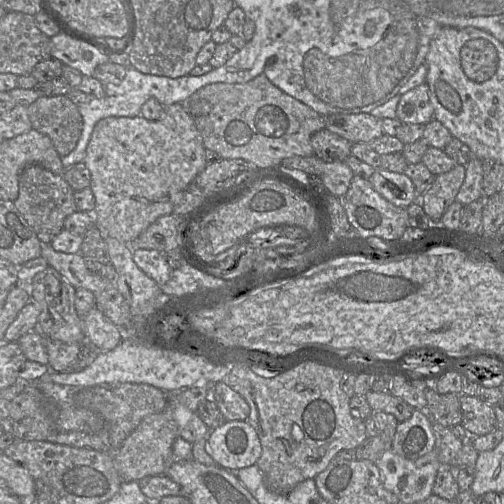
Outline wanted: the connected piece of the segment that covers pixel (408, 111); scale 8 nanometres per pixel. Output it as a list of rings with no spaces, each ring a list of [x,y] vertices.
[[[426,83],[401,95],[396,109],[396,119],[402,124],[427,124],[434,119],[434,109]]]

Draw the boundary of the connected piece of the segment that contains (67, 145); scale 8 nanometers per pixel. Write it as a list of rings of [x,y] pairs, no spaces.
[[[40,96],[28,106],[33,129],[47,135],[61,157],[77,146],[83,130],[80,109],[68,96]]]

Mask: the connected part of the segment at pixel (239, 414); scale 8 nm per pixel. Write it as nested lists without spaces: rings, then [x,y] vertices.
[[[224,382],[211,387],[211,399],[216,403],[226,421],[246,421],[250,407],[245,399]]]

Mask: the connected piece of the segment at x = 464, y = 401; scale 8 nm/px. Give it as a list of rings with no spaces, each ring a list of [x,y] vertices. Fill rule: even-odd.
[[[460,395],[459,403],[462,411],[460,425],[471,437],[486,435],[496,428],[493,407],[478,397]]]

